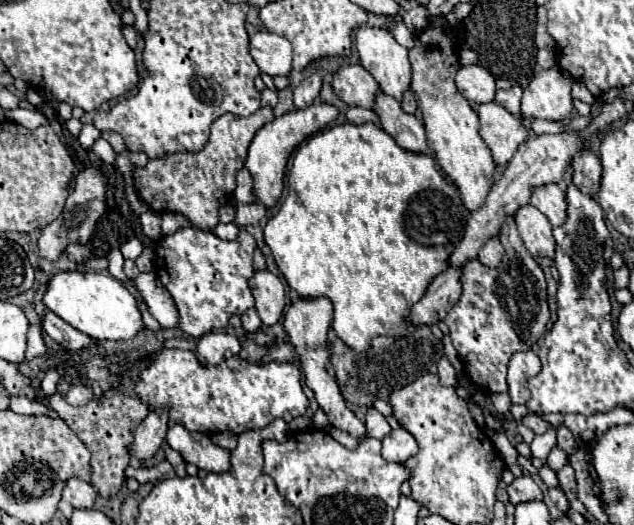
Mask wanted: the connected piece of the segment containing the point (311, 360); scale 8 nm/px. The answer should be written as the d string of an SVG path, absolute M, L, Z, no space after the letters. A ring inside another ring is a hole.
M318 297L318 299L298 299L290 305L290 309L284 315L284 331L288 333L288 341L294 347L294 351L300 357L302 363L302 375L304 375L304 383L314 391L314 397L320 405L320 409L328 415L330 425L348 431L352 437L362 437L366 435L366 427L364 423L346 407L340 387L336 383L336 379L328 373L326 363L330 359L330 351L326 345L326 333L330 329L332 323L332 303L326 297Z

